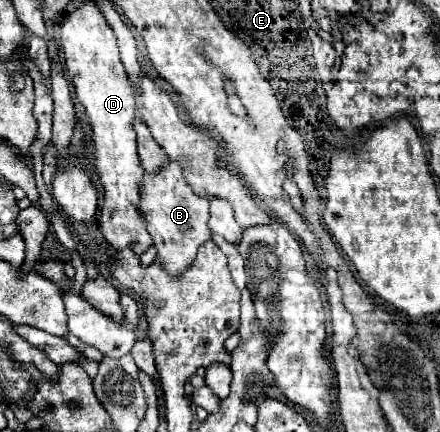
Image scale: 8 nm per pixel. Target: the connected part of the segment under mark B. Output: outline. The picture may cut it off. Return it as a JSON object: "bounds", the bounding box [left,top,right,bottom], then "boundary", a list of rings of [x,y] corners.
{"bounds":[139,161,211,275],"boundary":[[[169,161],[159,169],[159,173],[145,173],[141,181],[141,201],[139,211],[147,221],[149,235],[157,247],[157,257],[171,275],[183,273],[195,259],[201,243],[211,239],[209,221],[209,199],[193,193],[191,185],[185,181],[183,167],[177,161]]]}

